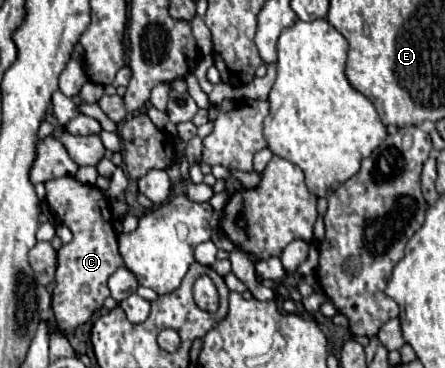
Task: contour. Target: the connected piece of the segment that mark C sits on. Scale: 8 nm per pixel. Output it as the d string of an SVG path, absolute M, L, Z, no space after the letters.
M74 176L48 180L46 182L46 204L48 204L50 212L54 214L54 218L60 224L66 224L74 234L74 240L70 244L64 244L58 250L56 286L52 290L52 312L54 312L56 326L52 326L52 330L74 332L80 324L88 322L96 310L102 308L104 300L110 296L110 290L108 290L106 282L122 266L122 258L118 254L116 232L112 228L112 210L110 210L110 202L108 202L106 194L102 194L102 190L98 190L96 186L86 186L86 184L78 182Z

